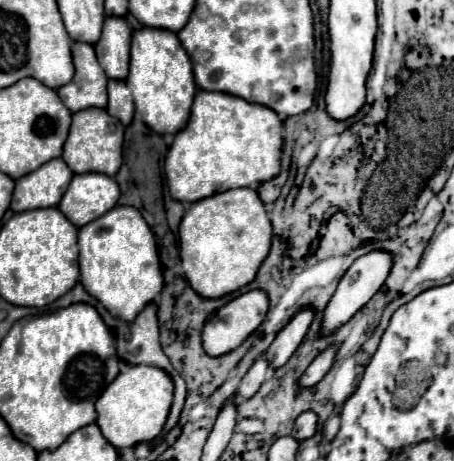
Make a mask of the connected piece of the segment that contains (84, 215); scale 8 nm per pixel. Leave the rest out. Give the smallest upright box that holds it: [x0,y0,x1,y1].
[59,174,119,226]

